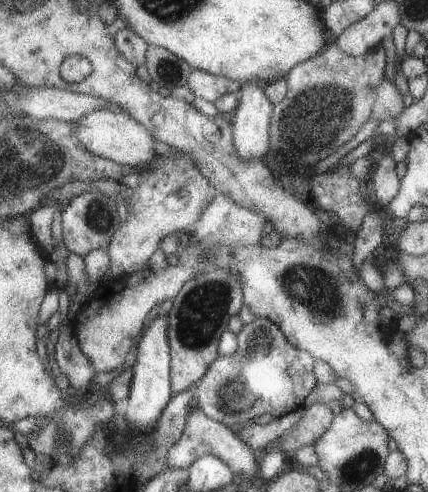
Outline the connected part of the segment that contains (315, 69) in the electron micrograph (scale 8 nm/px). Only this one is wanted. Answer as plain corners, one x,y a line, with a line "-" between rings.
330,42
324,51
295,65
286,76
285,98
274,105
271,113
270,149
305,167
335,153
369,120
375,89
385,75
386,60
384,48
372,48
363,55
349,57

